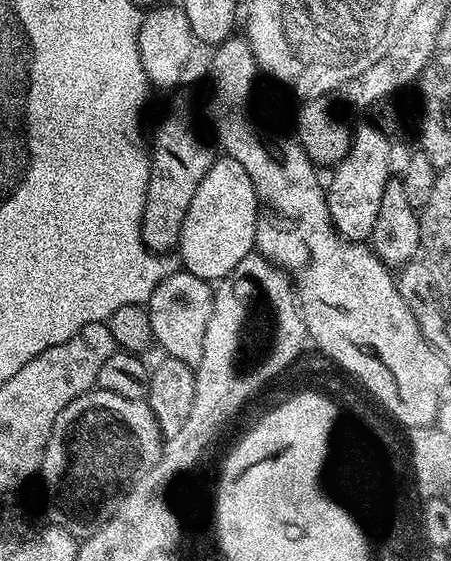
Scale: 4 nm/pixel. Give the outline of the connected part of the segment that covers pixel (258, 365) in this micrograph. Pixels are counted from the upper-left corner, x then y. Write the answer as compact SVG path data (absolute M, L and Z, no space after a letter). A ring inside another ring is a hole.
M253 251L249 253L246 259L242 259L242 263L238 263L238 267L232 273L231 277L227 278L223 282L222 287L224 289L217 288L212 295L212 314L210 315L210 323L206 327L206 343L202 343L202 363L195 366L194 372L196 375L196 390L194 391L194 407L190 407L190 416L186 419L186 424L183 425L182 431L178 431L178 435L171 437L171 444L168 445L167 453L164 454L163 459L158 459L158 463L154 463L154 467L150 468L148 473L143 473L140 480L136 482L135 485L129 489L129 493L132 494L132 497L136 497L136 501L140 501L140 497L148 497L148 493L144 493L144 489L156 489L156 497L160 497L160 489L164 489L164 485L168 485L171 481L173 475L183 476L183 472L186 467L190 467L195 470L198 463L196 460L204 453L204 448L211 443L212 437L208 434L208 429L220 429L224 425L224 420L243 403L247 397L252 397L264 384L267 383L271 377L276 377L280 372L285 369L285 371L291 370L293 364L302 356L305 352L304 341L306 345L306 338L308 337L308 329L304 326L304 320L300 314L300 307L298 304L298 293L294 288L293 282L289 280L283 272L276 271L273 272L274 267L267 261L265 257L261 257L259 253ZM268 272L276 273L273 277L267 277Z

